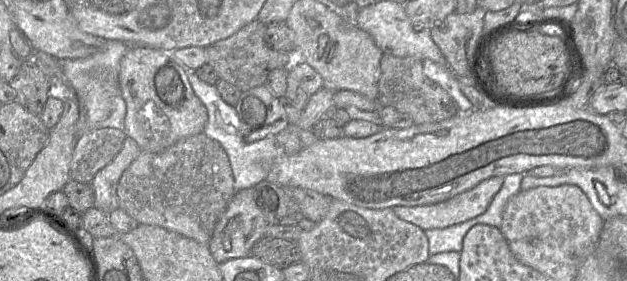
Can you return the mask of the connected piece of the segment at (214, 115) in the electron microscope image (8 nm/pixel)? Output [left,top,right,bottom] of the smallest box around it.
[175,59,281,191]

